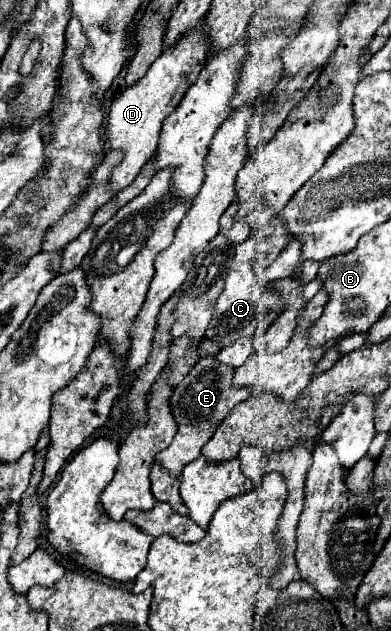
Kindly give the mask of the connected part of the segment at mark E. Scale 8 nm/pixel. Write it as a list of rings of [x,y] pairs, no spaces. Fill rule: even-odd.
[[[203,356],[195,364],[195,368],[185,376],[185,380],[173,390],[171,408],[177,418],[179,430],[173,442],[163,452],[157,454],[159,456],[157,462],[161,462],[161,466],[167,468],[171,476],[179,476],[189,462],[197,460],[201,448],[213,436],[223,418],[233,410],[235,404],[243,402],[251,394],[251,388],[233,388],[233,376],[235,376],[233,366],[219,362],[215,356]]]

